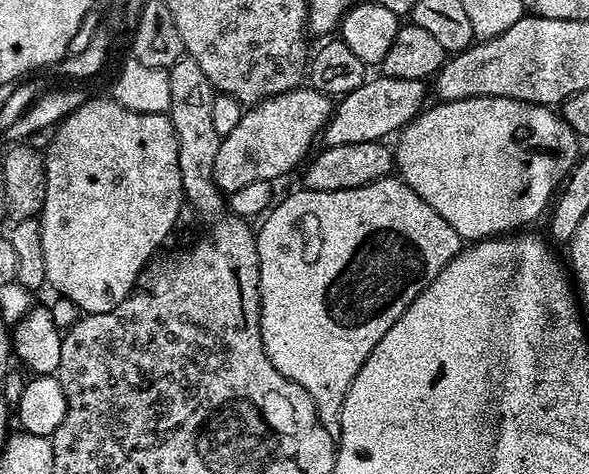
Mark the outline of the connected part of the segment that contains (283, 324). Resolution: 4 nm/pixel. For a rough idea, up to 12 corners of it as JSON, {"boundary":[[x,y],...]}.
{"boundary":[[398,177],[256,231],[268,361],[340,433],[464,240]]}

